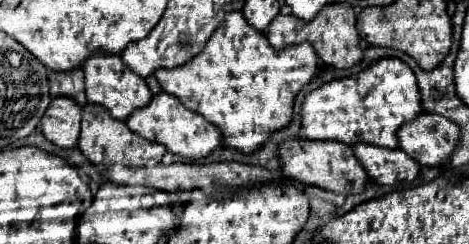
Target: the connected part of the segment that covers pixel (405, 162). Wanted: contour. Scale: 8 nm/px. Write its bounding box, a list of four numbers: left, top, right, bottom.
[352,146,420,186]

